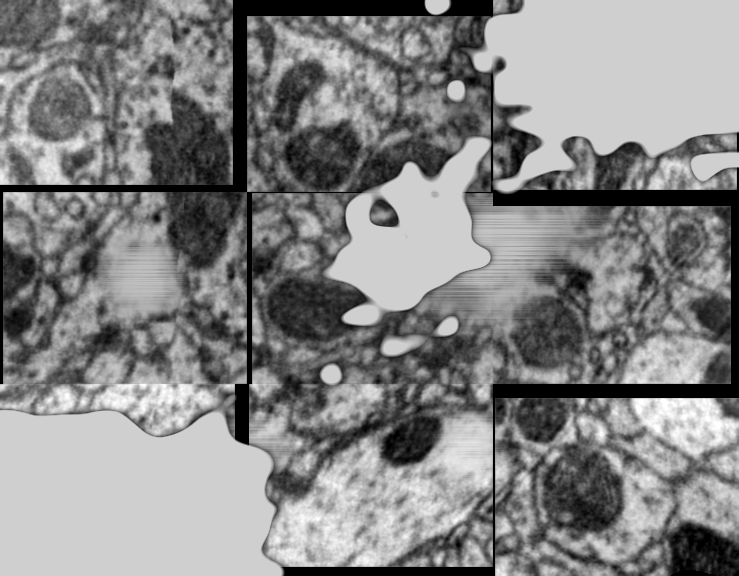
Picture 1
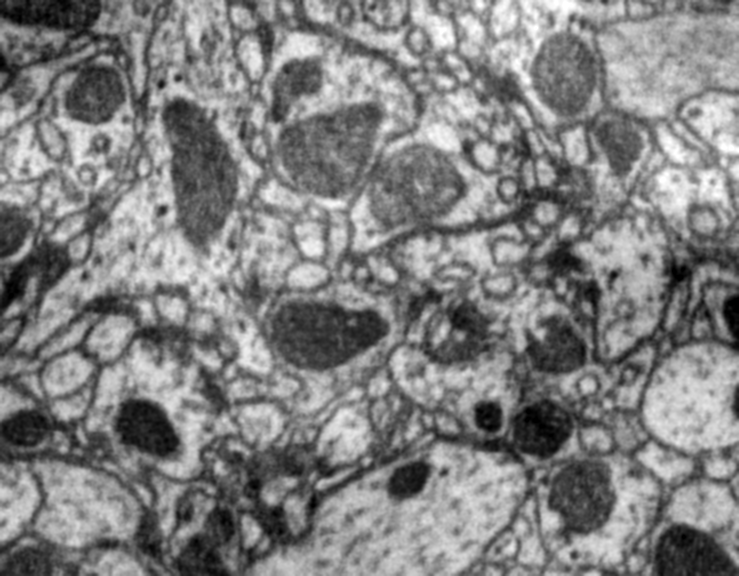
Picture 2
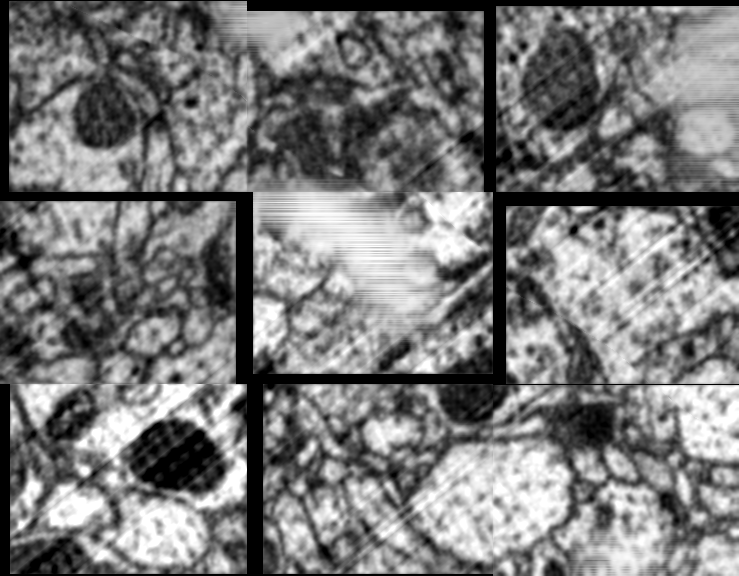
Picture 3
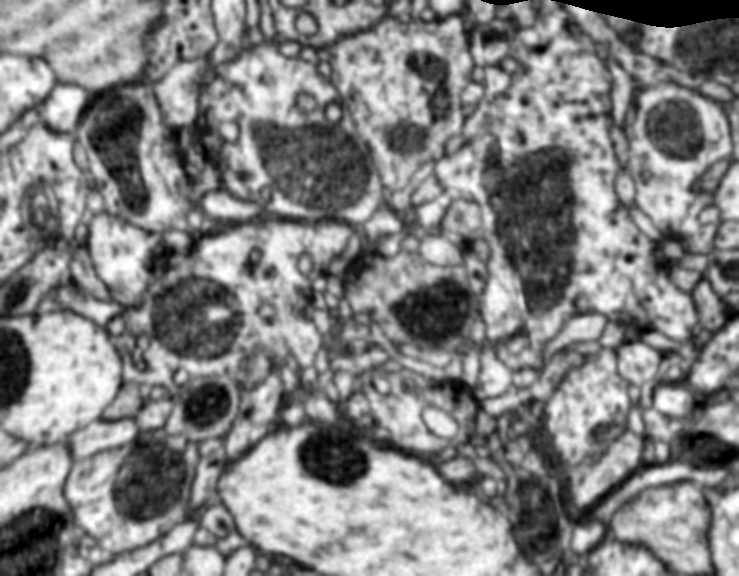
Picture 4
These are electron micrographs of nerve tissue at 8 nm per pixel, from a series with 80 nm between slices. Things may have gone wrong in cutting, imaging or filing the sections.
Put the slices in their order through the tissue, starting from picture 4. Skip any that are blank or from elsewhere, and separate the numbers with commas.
4, 1, 2, 3

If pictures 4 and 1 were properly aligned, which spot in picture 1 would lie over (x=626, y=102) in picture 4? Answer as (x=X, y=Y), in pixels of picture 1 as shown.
(x=105, y=79)

